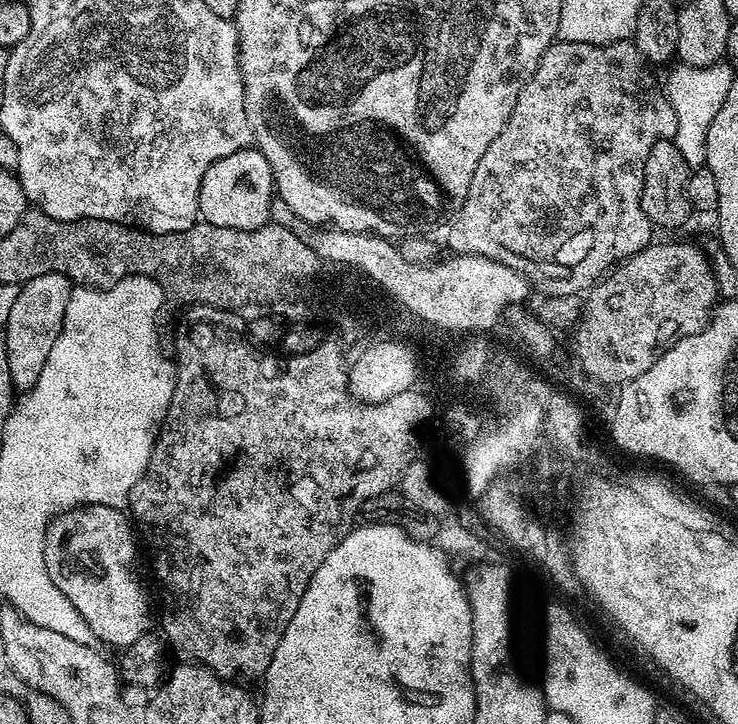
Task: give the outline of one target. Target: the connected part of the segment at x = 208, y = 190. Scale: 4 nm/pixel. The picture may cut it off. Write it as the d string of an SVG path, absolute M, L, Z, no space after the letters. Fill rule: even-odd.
M249 146L238 149L234 154L226 154L226 158L218 158L208 167L200 187L199 215L202 217L203 223L206 224L226 226L234 230L258 230L263 224L269 223L273 199L274 185L270 162L266 162L266 158L259 148Z

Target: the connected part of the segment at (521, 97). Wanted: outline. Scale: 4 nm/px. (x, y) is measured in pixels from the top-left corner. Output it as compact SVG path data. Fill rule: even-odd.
M631 39L619 40L613 44L587 44L586 42L570 42L560 40L554 42L542 54L542 62L538 70L522 86L518 94L518 102L514 102L514 110L498 138L490 142L486 154L482 154L482 162L478 162L478 170L474 170L474 178L470 178L470 190L451 217L452 225L448 228L448 244L453 253L462 256L481 256L494 262L502 262L502 266L510 266L527 278L529 285L536 288L544 296L574 296L591 289L597 280L622 260L629 260L643 248L653 243L654 225L646 218L642 210L642 178L646 166L646 154L654 147L654 142L671 140L676 134L674 106L670 106L665 89L656 85L652 77L653 69L636 49ZM572 240L572 264L567 264L560 257L560 251Z

